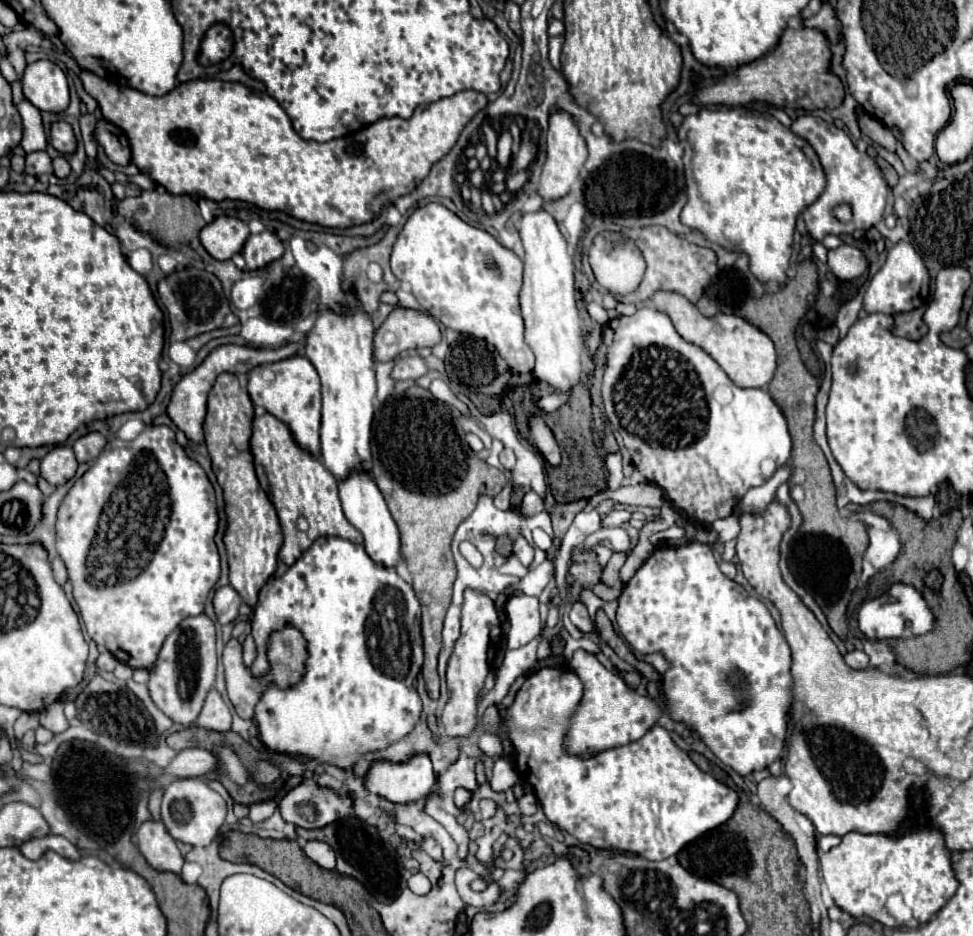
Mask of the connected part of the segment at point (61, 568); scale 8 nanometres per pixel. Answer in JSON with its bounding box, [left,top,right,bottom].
[51,556,67,586]

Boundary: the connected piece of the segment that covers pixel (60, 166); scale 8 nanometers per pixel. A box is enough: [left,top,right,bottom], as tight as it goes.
[53,154,71,179]

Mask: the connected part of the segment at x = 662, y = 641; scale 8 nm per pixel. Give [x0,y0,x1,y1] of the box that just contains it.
[617,542,793,776]

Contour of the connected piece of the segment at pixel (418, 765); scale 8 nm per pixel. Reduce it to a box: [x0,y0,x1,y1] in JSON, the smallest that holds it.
[363,752,439,804]

